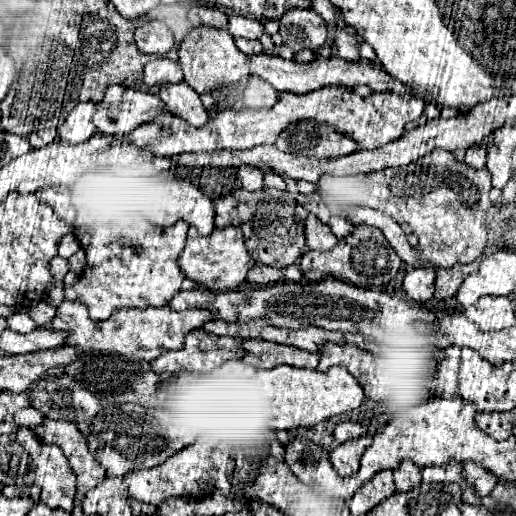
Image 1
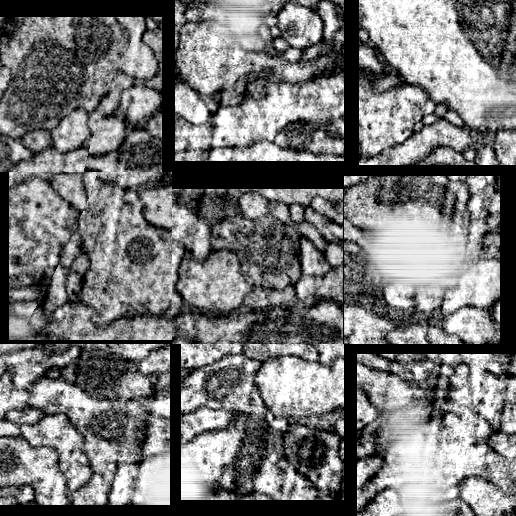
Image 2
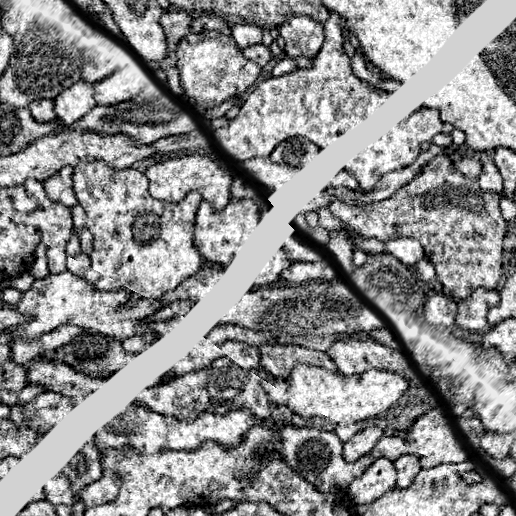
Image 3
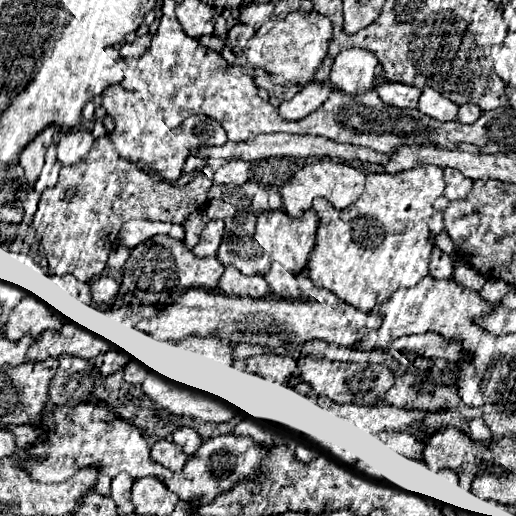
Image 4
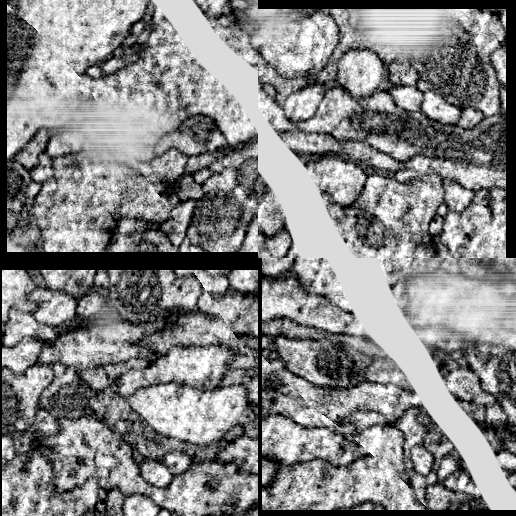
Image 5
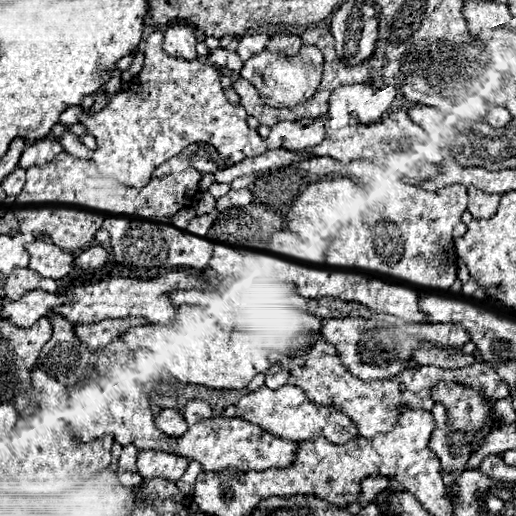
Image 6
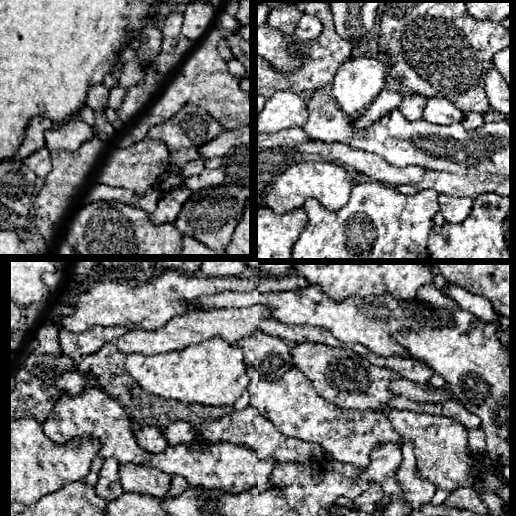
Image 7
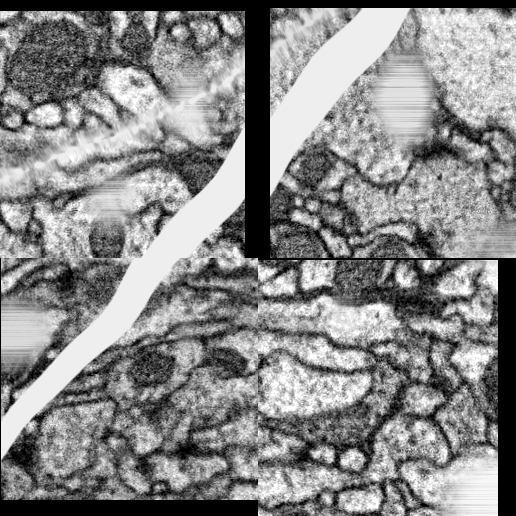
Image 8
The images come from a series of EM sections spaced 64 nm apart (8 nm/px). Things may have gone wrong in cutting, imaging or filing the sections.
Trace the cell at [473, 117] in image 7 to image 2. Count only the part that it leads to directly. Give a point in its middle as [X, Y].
[37, 141]

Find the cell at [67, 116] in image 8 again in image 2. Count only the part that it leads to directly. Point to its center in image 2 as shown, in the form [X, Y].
[103, 134]

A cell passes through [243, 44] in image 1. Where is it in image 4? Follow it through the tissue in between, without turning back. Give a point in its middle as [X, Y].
[238, 37]

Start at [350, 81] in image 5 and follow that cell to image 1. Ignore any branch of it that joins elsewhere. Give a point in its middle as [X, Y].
[160, 70]

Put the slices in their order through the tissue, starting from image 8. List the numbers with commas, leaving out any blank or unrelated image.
8, 7, 6, 5, 4, 3, 2, 1

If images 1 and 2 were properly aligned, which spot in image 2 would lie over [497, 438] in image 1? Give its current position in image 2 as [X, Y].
[505, 458]

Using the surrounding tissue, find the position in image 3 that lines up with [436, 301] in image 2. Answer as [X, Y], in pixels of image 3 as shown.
[477, 318]

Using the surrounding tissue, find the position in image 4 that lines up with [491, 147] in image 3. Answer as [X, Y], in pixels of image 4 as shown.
[54, 129]

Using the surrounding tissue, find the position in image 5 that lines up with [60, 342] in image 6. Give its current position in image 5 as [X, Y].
[59, 384]

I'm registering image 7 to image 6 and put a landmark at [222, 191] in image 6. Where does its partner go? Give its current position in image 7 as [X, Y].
[196, 169]

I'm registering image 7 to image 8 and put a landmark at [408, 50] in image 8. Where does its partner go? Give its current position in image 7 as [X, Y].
[126, 31]

